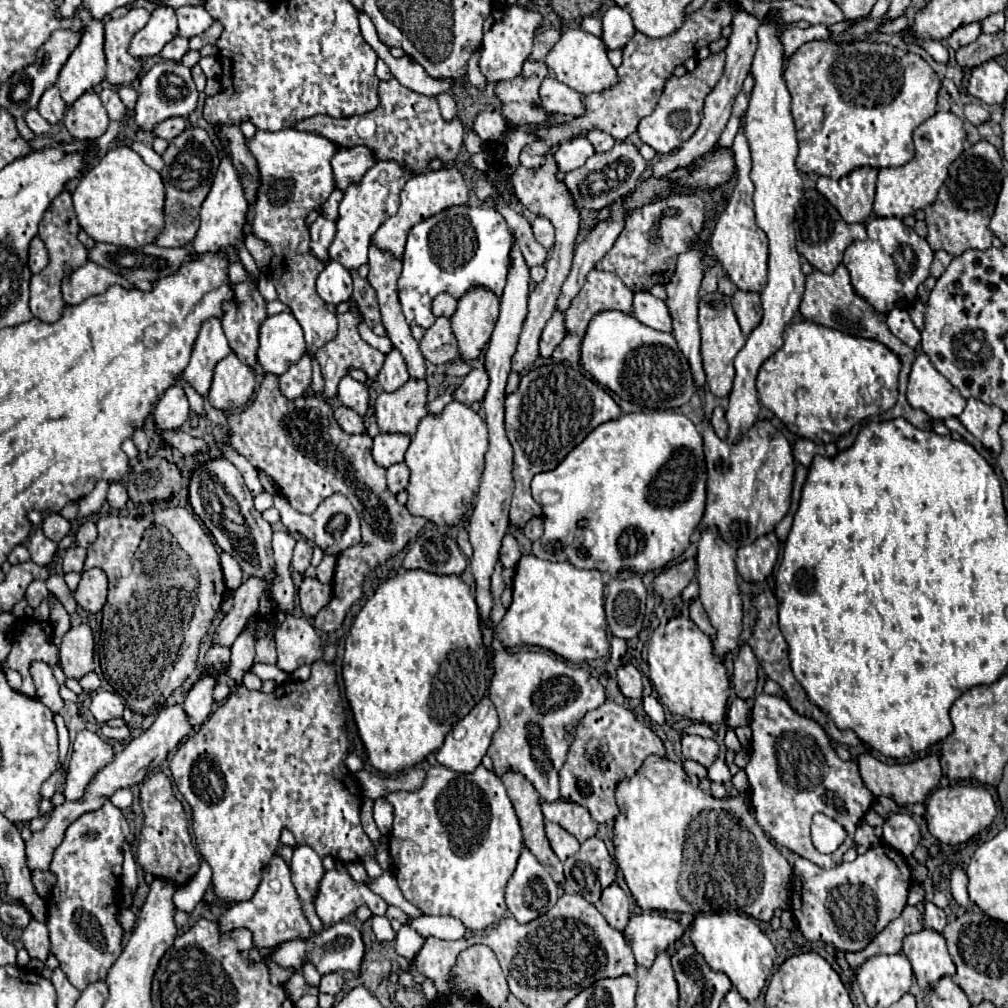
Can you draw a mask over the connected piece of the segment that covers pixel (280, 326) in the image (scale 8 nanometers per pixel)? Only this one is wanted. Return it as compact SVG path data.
M282 312L268 316L260 326L258 364L264 372L284 374L290 364L298 362L306 354L304 332L294 314Z

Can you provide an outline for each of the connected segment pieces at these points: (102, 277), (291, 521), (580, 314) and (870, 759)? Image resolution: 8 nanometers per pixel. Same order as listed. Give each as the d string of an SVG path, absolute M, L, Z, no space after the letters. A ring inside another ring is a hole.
M90 260L84 266L76 268L72 276L68 276L62 282L62 296L68 306L76 306L90 296L98 296L106 292L106 288L114 284L122 284L122 288L134 288L134 284L130 284L128 280L122 280L122 276L114 276L114 272Z
M332 494L328 496L312 514L300 514L296 512L286 498L282 496L274 496L274 508L280 512L282 516L282 524L290 530L290 532L300 532L306 540L312 540L316 546L320 546L322 550L328 550L332 554L340 554L342 550L358 544L362 540L360 536L360 520L358 520L358 512L354 510L354 506L350 504L350 500L344 494Z
M592 270L578 292L578 296L570 302L564 312L566 330L570 334L584 336L590 320L604 310L618 310L622 314L632 314L634 292L612 272Z
M862 754L858 764L860 764L860 776L862 776L864 784L872 790L872 794L888 796L902 808L912 806L912 804L922 804L928 798L928 794L942 780L942 768L940 768L938 756L926 756L926 758L920 758L910 764L884 764L870 754Z

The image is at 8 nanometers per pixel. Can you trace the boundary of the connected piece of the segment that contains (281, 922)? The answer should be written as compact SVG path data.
M274 856L270 860L270 864L264 868L264 882L258 886L256 894L246 900L246 902L236 902L234 906L230 906L220 918L218 918L218 928L222 934L232 932L234 928L248 928L254 934L254 944L258 948L258 952L262 954L262 958L268 962L270 968L270 982L284 986L290 976L296 972L294 968L282 968L272 960L272 954L276 952L276 948L284 942L290 940L302 940L308 938L312 934L312 928L308 924L308 920L304 918L302 910L300 910L300 900L298 894L290 882L290 868L288 864L280 858Z

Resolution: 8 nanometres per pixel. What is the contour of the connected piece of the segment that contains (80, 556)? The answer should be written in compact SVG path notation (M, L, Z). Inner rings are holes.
M72 544L66 550L66 554L64 554L64 566L62 566L64 574L68 574L68 572L82 572L84 560L86 560L86 550L76 546L76 544Z

